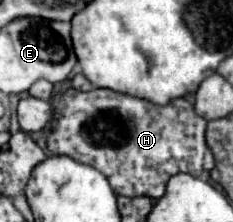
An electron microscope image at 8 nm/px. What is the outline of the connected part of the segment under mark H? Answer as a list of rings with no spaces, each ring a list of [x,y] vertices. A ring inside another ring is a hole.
[[[71,88],[61,96],[53,116],[57,118],[47,136],[49,152],[69,156],[81,164],[89,164],[95,170],[103,172],[111,188],[119,196],[147,196],[157,200],[165,194],[165,184],[171,176],[179,172],[201,176],[205,170],[211,170],[215,166],[213,154],[209,154],[209,146],[205,140],[207,120],[197,116],[193,104],[189,104],[185,98],[171,100],[167,106],[157,106],[147,100],[113,92],[109,88],[93,88],[89,92],[77,92]]]

